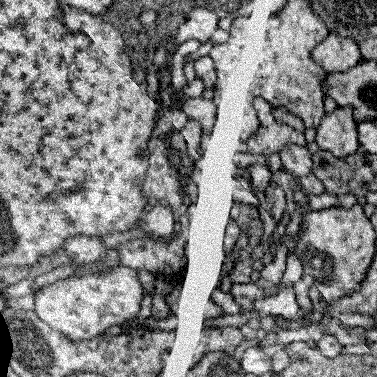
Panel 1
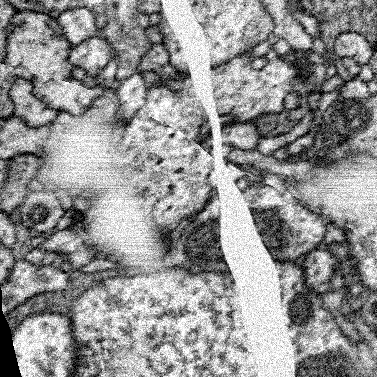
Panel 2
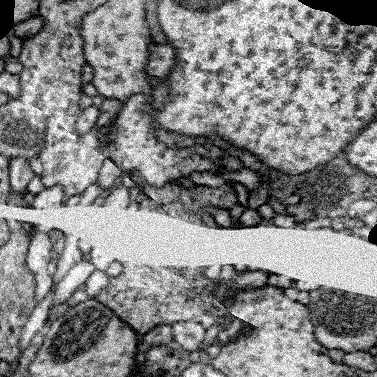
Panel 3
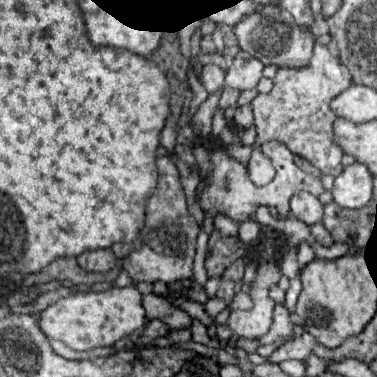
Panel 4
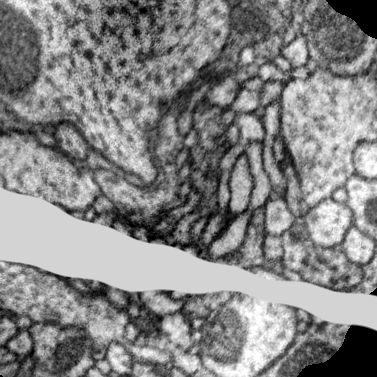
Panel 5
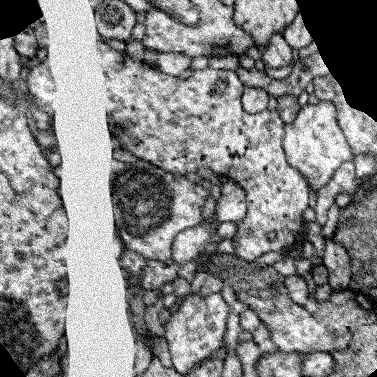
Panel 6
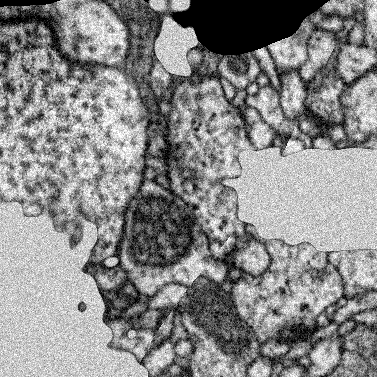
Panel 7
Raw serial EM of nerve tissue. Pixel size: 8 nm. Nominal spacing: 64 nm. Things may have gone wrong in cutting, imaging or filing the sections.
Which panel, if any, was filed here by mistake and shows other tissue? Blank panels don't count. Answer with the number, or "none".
none

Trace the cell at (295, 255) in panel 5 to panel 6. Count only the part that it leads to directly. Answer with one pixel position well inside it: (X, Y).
(302, 73)

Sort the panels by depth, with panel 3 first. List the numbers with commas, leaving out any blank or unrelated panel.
3, 5, 1, 4, 2, 6, 7

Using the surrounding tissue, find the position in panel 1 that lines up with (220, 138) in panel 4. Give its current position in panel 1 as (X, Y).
(182, 90)

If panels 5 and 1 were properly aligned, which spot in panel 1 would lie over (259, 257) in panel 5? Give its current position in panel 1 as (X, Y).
(307, 203)

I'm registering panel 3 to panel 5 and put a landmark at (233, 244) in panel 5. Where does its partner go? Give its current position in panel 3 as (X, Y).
(148, 303)

